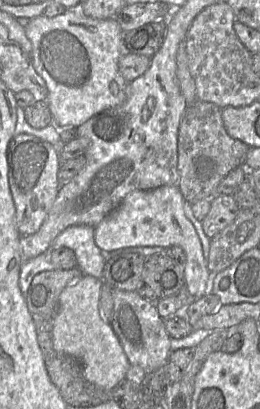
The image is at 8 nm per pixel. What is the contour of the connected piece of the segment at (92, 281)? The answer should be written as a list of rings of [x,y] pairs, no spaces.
[[[84,275],[64,288],[60,294],[59,309],[53,324],[52,343],[57,352],[68,355],[80,363],[87,381],[112,391],[126,378],[131,365],[111,324],[100,314],[102,284],[101,279]]]

